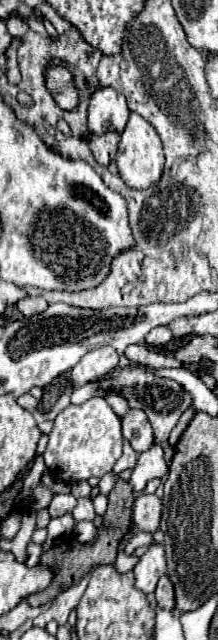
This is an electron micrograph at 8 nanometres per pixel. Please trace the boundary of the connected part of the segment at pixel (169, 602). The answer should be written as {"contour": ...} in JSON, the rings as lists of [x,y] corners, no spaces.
{"contour":[[[162,576],[158,586],[156,586],[156,602],[160,608],[174,608],[174,586],[168,576]]]}

